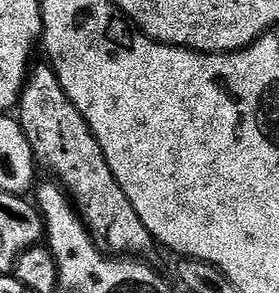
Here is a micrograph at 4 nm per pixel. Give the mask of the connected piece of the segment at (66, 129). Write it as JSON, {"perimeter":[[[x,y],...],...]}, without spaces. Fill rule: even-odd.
{"perimeter":[[[47,62],[38,63],[29,70],[28,79],[24,82],[24,92],[21,93],[18,104],[18,122],[30,141],[39,166],[49,167],[57,175],[53,176],[68,192],[97,244],[103,245],[109,252],[120,257],[144,257],[144,254],[154,247],[152,234],[148,232],[146,225],[142,225],[138,213],[134,213],[134,205],[130,205],[126,193],[122,193],[122,185],[118,185],[114,173],[110,173],[110,165],[106,165],[106,153],[102,153],[102,145],[98,145],[90,125],[84,120],[82,113],[78,113],[78,109],[66,95],[66,89],[62,89],[55,71]]]}

